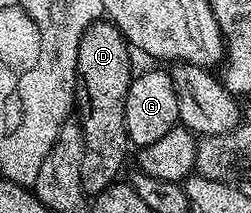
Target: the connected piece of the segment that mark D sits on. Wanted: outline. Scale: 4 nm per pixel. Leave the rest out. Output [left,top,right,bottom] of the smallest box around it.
[75,18,135,197]

